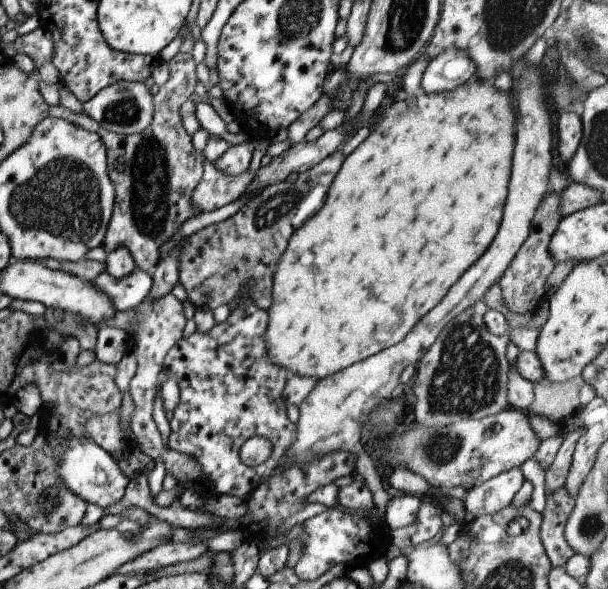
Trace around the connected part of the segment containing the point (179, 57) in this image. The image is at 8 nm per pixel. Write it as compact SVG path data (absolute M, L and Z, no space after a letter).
M177 52L166 65L168 79L153 95L153 114L150 123L142 131L126 135L115 134L104 128L97 131L106 150L107 174L115 191L107 230L100 246L105 253L122 246L132 256L135 267L145 272L158 263L158 248L176 231L178 225L191 215L200 213L191 205L190 198L194 186L200 181L205 157L202 152L194 150L190 142L191 135L182 127L179 114L180 106L194 91L196 66L188 52Z

